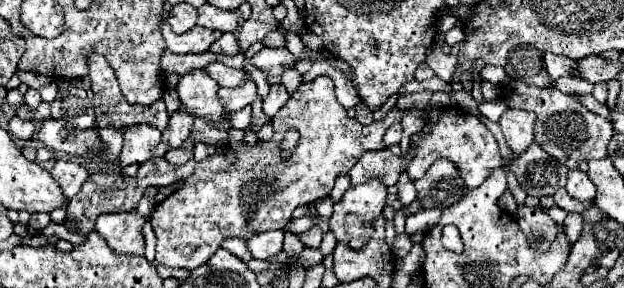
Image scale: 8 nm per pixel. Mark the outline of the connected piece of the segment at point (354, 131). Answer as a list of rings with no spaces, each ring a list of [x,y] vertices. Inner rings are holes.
[[[319,76],[313,82],[303,84],[275,114],[275,136],[269,142],[235,146],[237,164],[229,164],[221,154],[207,156],[195,166],[195,172],[183,186],[155,208],[155,214],[151,214],[151,224],[157,236],[155,260],[165,266],[195,270],[219,250],[225,238],[249,240],[265,230],[283,230],[297,206],[329,196],[337,174],[347,174],[365,152],[381,150],[383,134],[391,124],[399,122],[403,114],[405,112],[393,108],[383,120],[363,126],[357,120],[347,118],[345,108],[333,94],[331,78]],[[287,128],[297,128],[301,140],[295,154],[289,160],[283,160],[279,156],[279,144]]]

